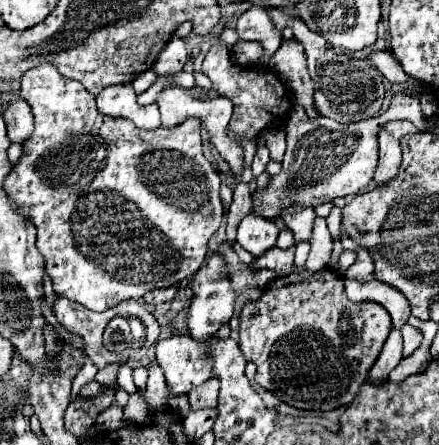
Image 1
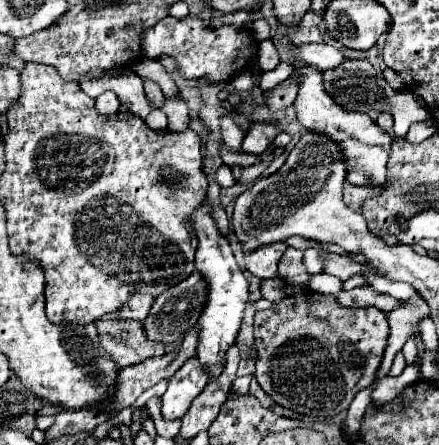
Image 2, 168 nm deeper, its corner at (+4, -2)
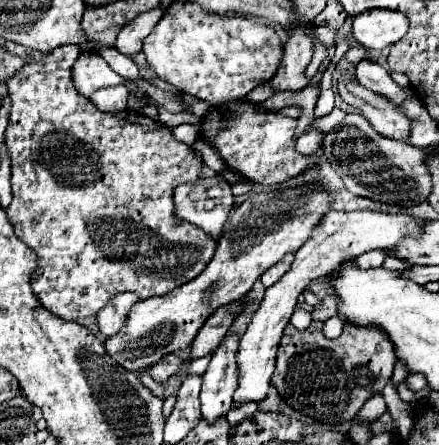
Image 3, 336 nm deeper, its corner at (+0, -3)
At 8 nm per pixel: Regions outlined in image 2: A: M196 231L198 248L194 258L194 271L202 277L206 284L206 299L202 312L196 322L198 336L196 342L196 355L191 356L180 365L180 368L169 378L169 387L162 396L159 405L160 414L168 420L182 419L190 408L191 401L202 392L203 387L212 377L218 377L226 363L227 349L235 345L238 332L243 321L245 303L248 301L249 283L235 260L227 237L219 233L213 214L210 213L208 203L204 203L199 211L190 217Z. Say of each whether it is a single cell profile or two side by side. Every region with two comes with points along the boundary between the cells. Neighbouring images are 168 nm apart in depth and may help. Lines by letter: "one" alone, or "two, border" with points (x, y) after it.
A: two, border (196, 354), (199, 362), (209, 372), (211, 377)

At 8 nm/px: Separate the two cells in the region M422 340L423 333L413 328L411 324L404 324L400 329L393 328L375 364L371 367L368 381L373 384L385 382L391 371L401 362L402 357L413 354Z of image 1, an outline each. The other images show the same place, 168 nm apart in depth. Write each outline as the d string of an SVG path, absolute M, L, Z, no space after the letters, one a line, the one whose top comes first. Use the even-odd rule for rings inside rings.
M404 324L400 328L402 332L402 338L404 341L404 348L402 350L402 357L408 357L413 354L417 348L421 345L423 340L423 333L417 328L413 328L411 324Z
M393 328L375 364L371 367L368 381L373 384L385 382L391 371L401 362L403 348L404 341L401 330Z

